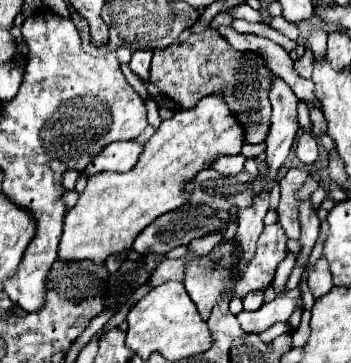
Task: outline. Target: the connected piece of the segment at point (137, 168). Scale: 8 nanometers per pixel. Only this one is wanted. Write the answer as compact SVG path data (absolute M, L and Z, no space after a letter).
M220 95L204 97L188 111L176 111L172 119L162 121L130 171L98 173L88 179L78 203L66 209L58 259L102 265L110 255L130 249L136 235L156 217L186 203L184 183L192 179L192 175L210 167L212 157L220 153L236 155L240 147L240 127L236 127L236 119L232 119Z

